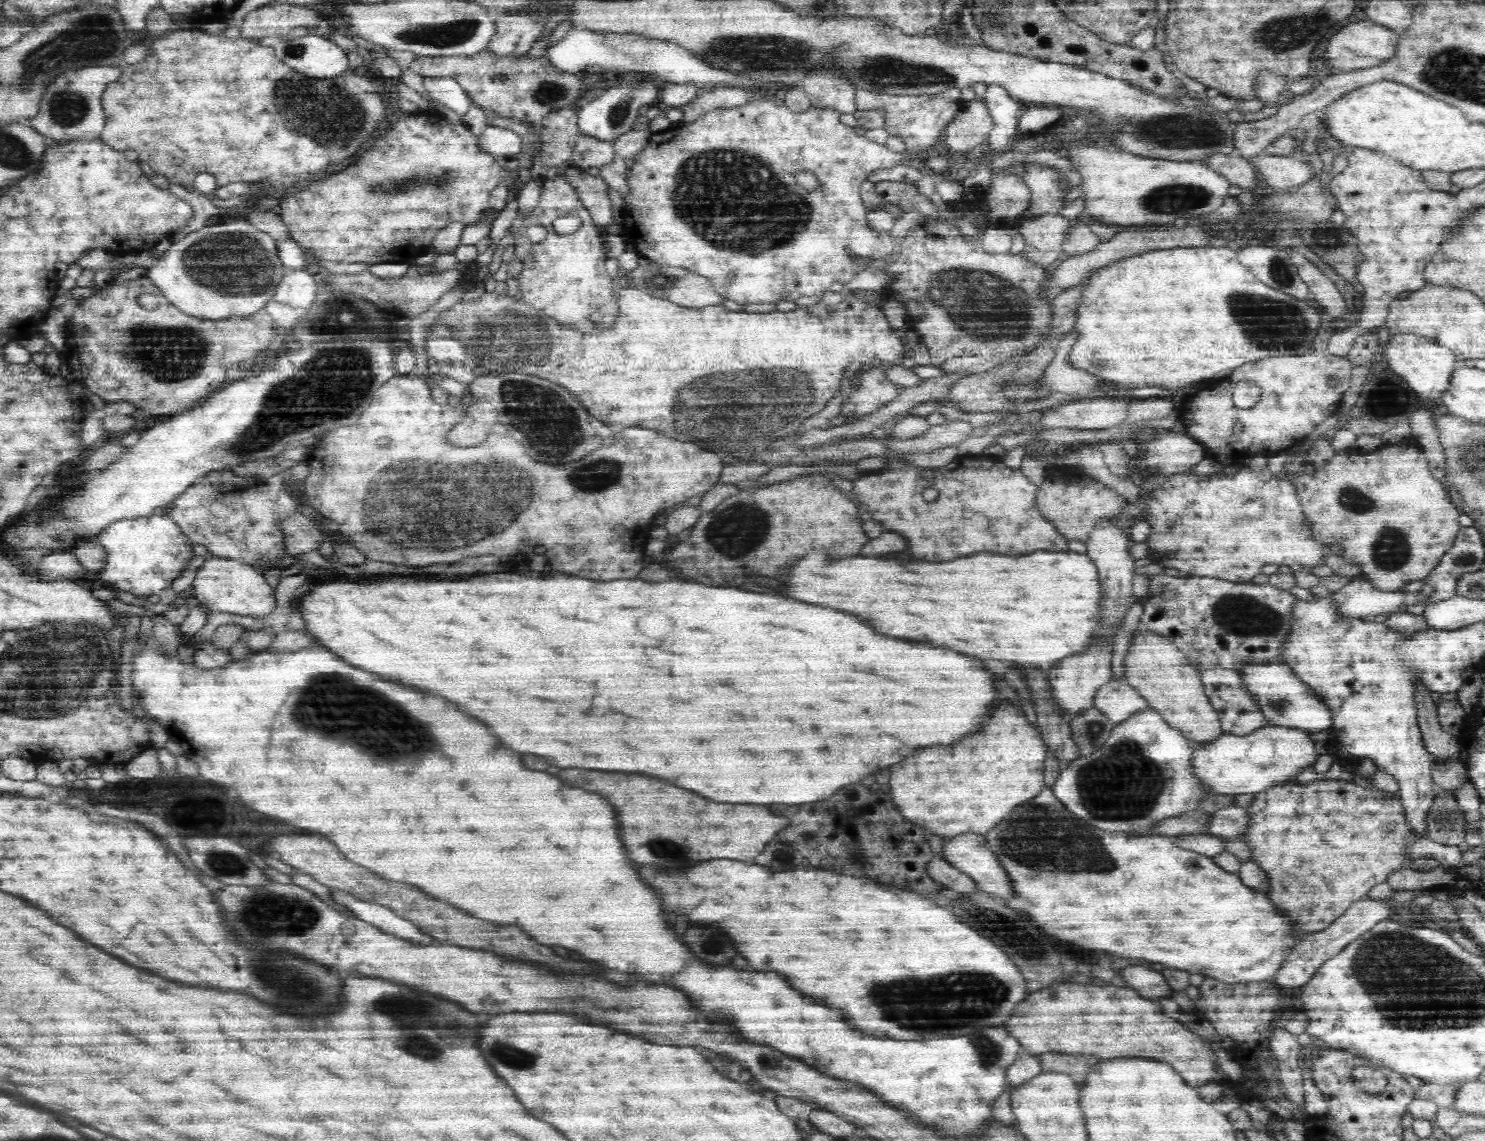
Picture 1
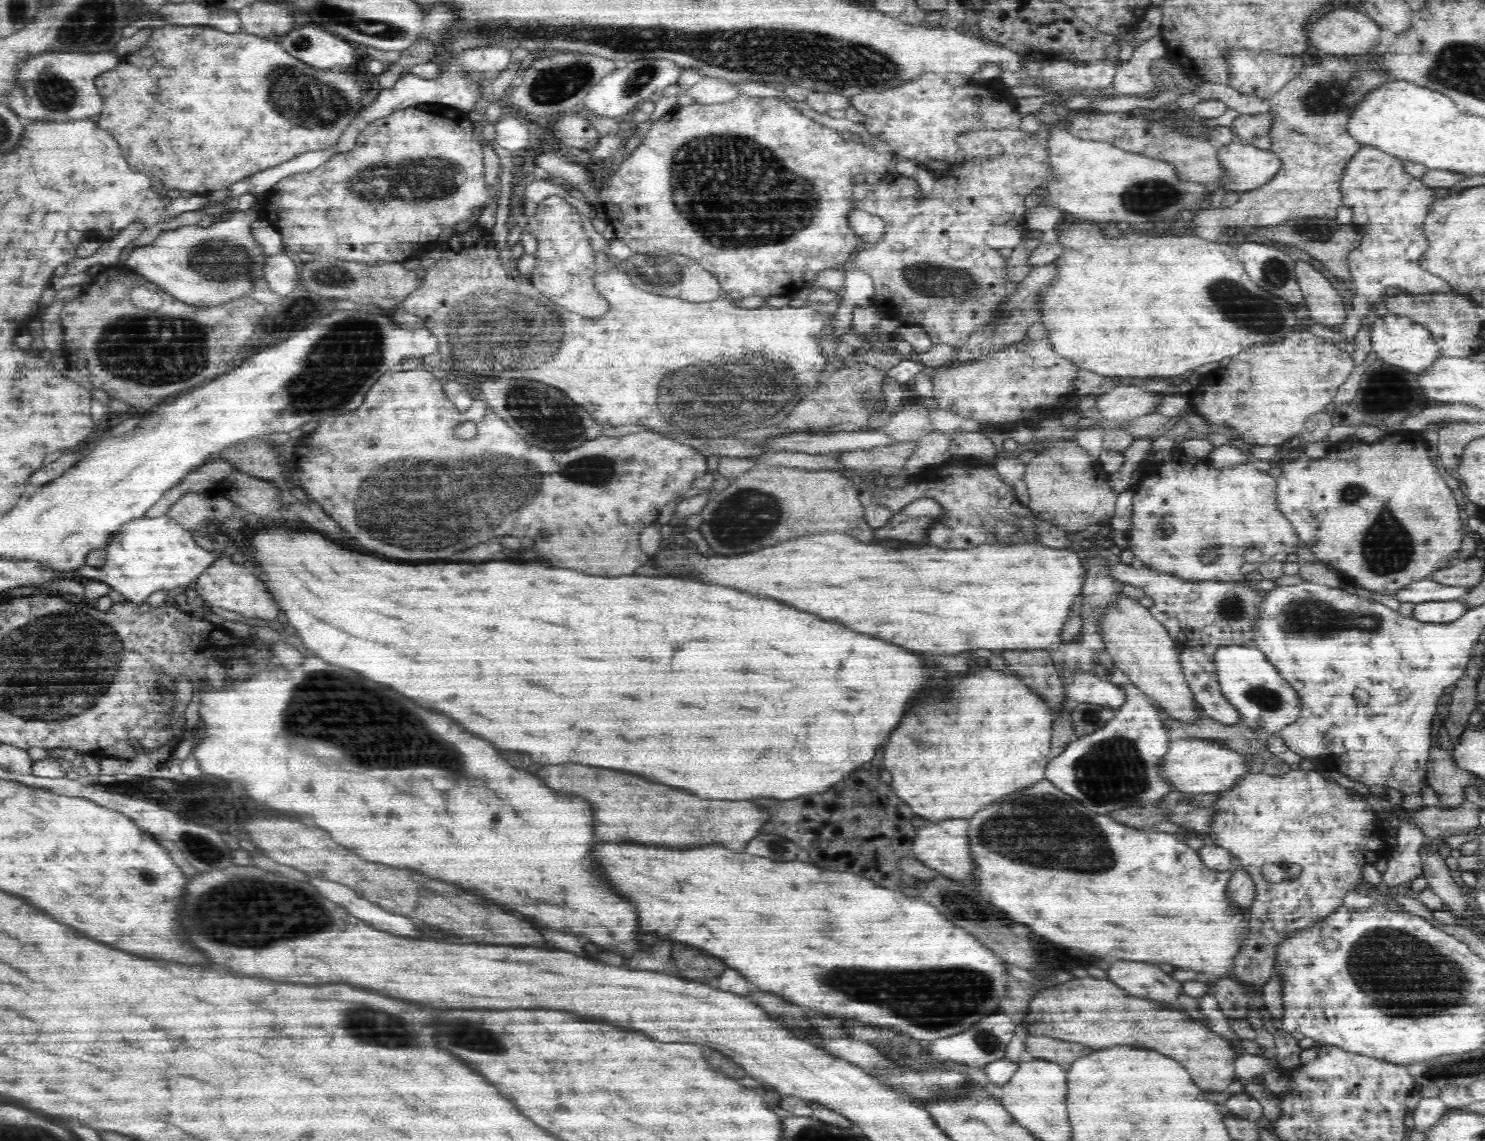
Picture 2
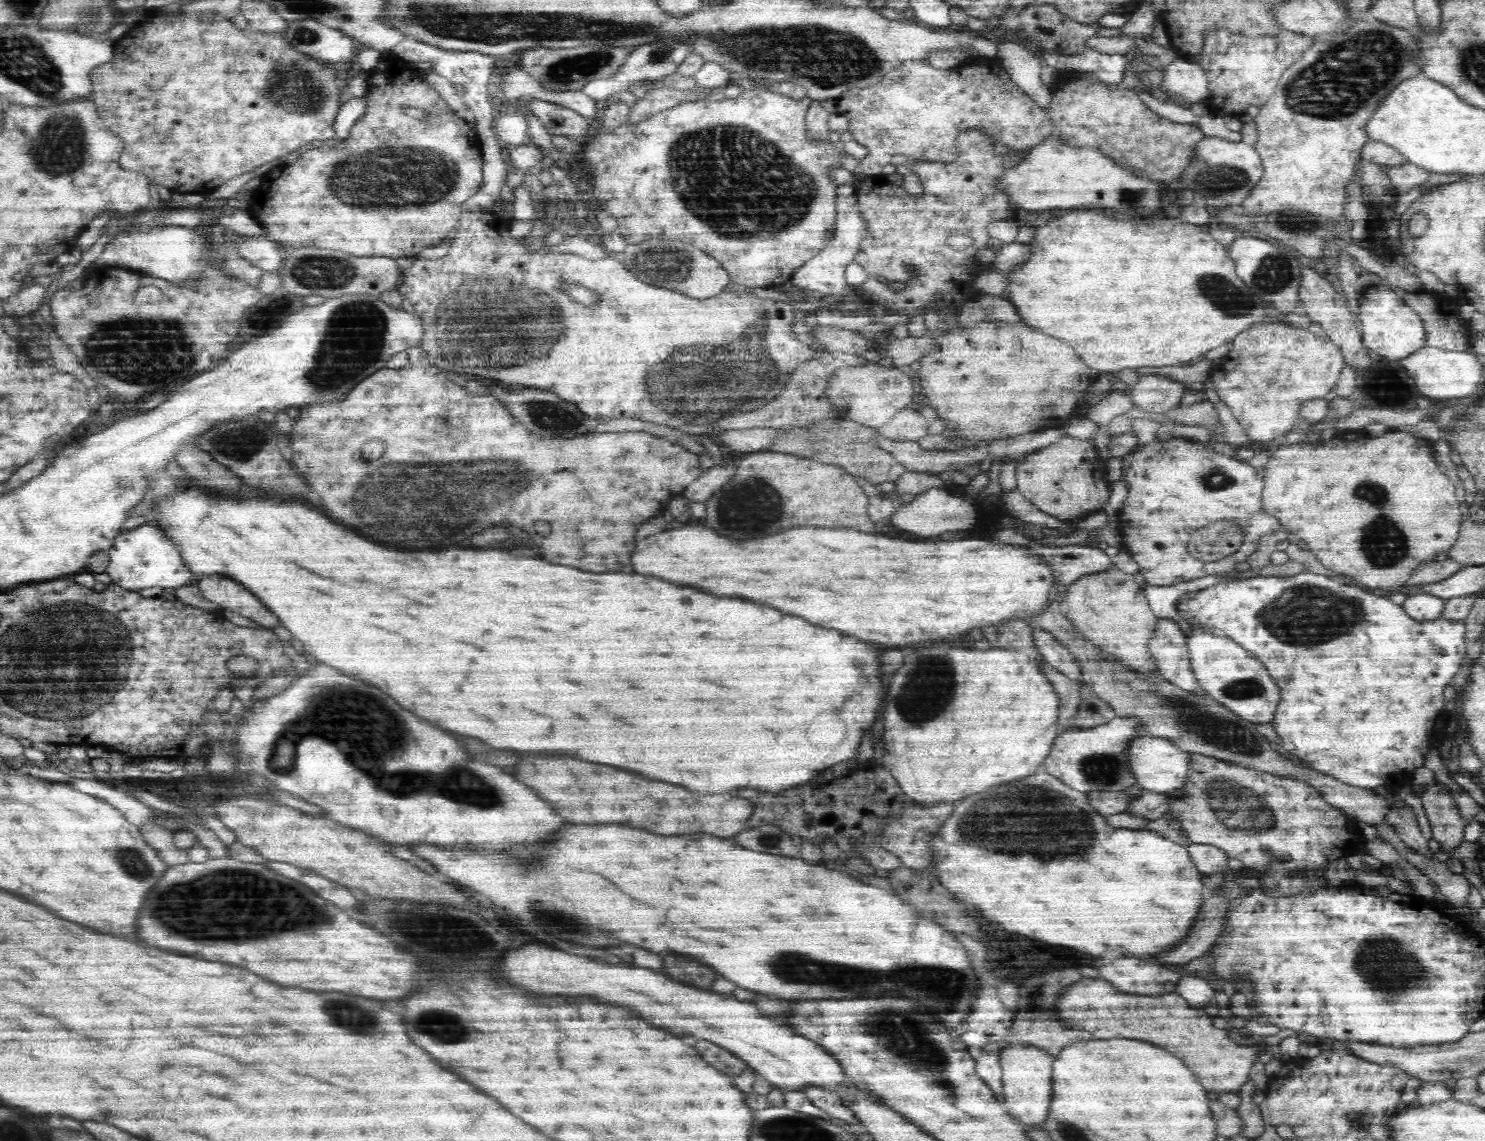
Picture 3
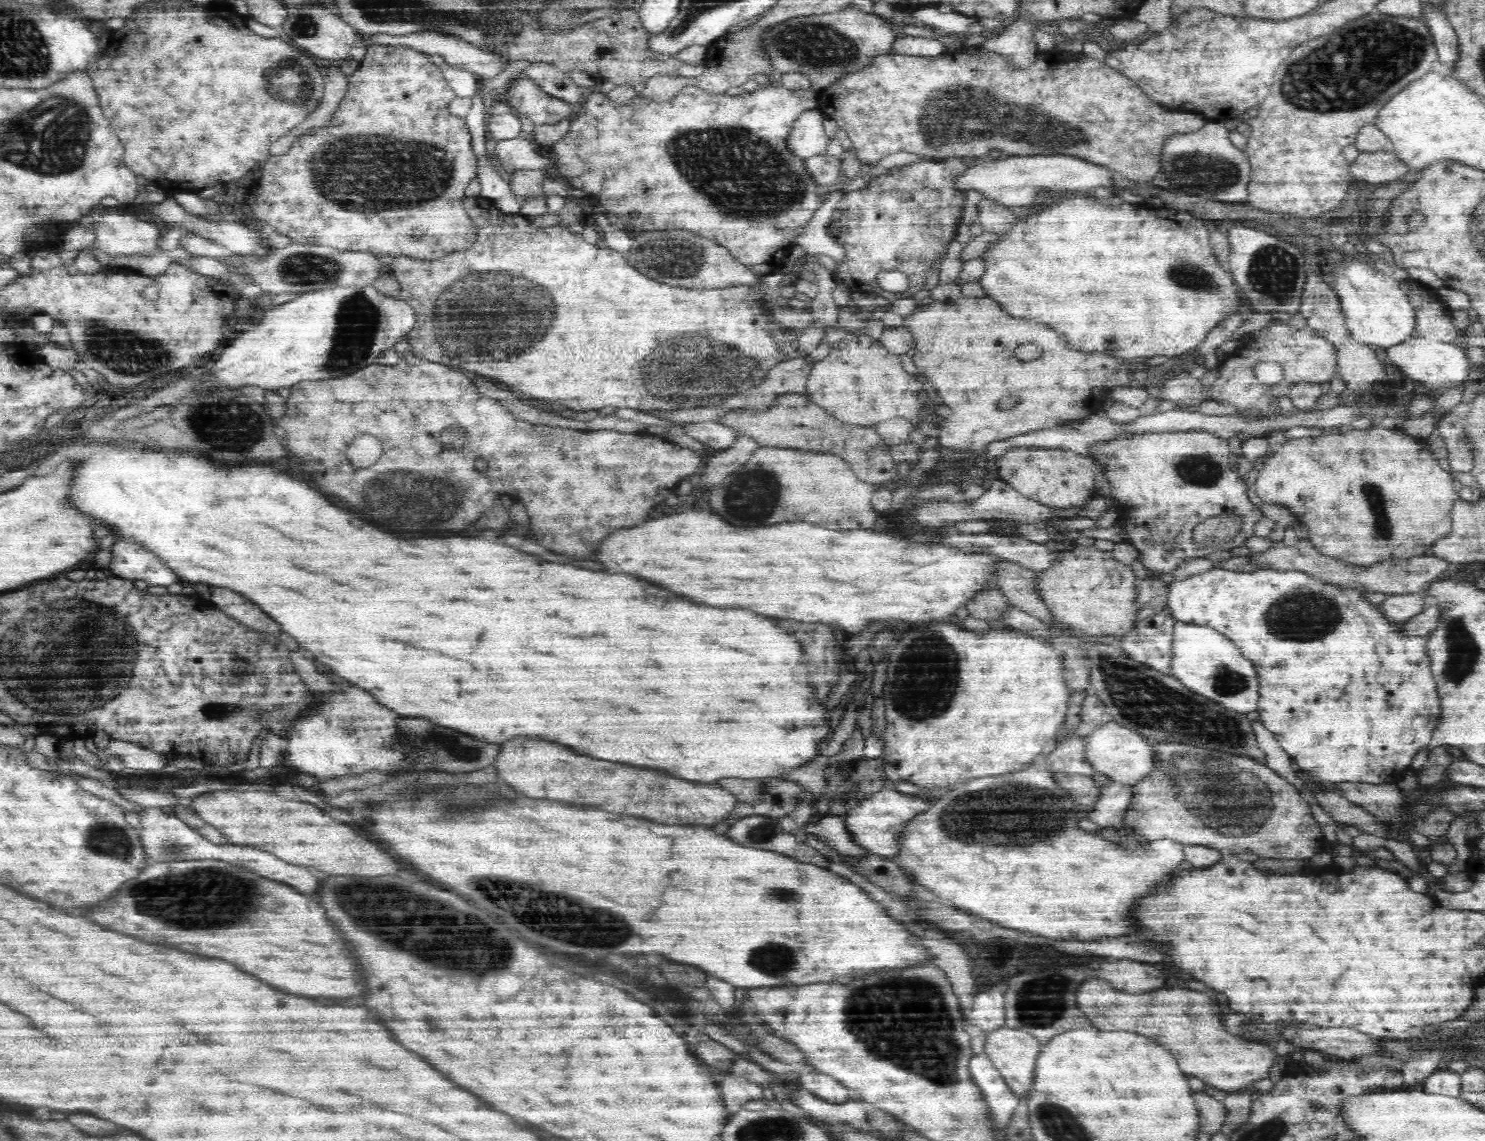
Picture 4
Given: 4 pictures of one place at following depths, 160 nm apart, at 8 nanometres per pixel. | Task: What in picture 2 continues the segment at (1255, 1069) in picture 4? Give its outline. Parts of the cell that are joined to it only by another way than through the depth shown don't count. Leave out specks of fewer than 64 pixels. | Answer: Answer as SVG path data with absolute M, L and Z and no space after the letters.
M1072 996L1066 1008L1062 1010L1031 1010L1026 1017L1030 1034L1048 1034L1048 1036L1066 1039L1074 1036L1076 1042L1090 1044L1092 1048L1112 1046L1112 1044L1140 1044L1142 1048L1156 1048L1166 1056L1172 1056L1192 1072L1192 1078L1200 1088L1212 1093L1222 1093L1236 1080L1235 1064L1241 1053L1238 1053L1229 1039L1222 1037L1206 1022L1196 1022L1188 1014L1170 1008L1164 1002L1154 1002L1154 1010L1150 1010L1150 1000L1136 998L1130 1000L1130 1006L1108 1006L1100 1010L1092 1010L1090 1004L1080 1002L1080 1010L1072 1010Z

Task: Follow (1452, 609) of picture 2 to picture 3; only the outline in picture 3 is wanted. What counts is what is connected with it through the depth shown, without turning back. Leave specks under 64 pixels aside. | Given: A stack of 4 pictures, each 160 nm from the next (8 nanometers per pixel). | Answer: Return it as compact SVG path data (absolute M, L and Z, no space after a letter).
M1409 591L1406 599L1400 602L1400 608L1409 618L1425 622L1438 619L1442 602L1443 599L1435 594Z

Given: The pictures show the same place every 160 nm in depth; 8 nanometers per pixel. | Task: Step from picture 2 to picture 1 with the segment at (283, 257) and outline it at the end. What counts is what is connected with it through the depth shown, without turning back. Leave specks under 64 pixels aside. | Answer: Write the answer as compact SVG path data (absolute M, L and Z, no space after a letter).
M288 268L282 274L273 298L294 307L310 306L316 296L316 275L307 268Z

